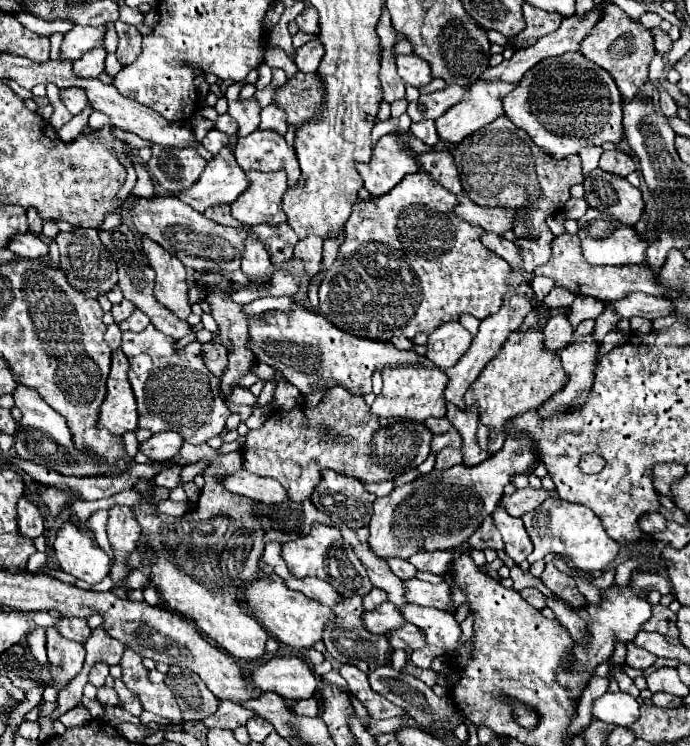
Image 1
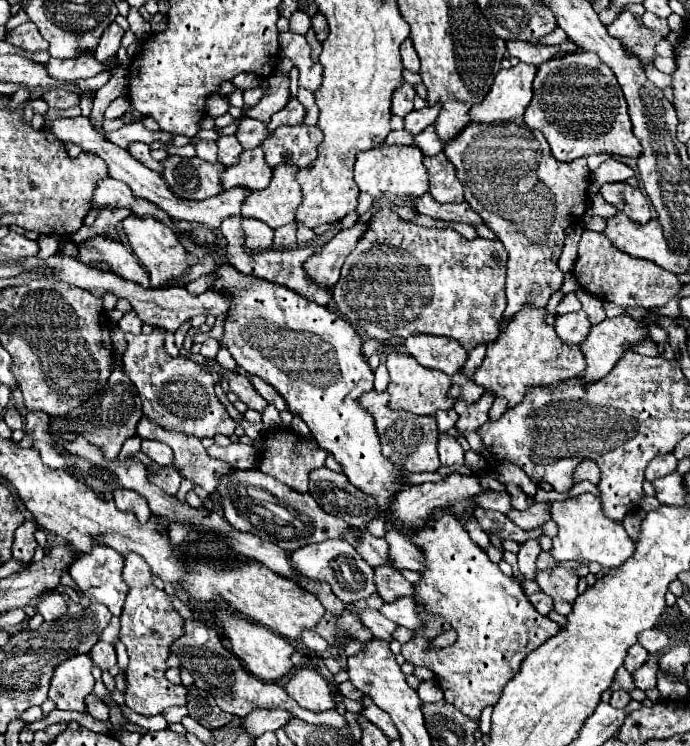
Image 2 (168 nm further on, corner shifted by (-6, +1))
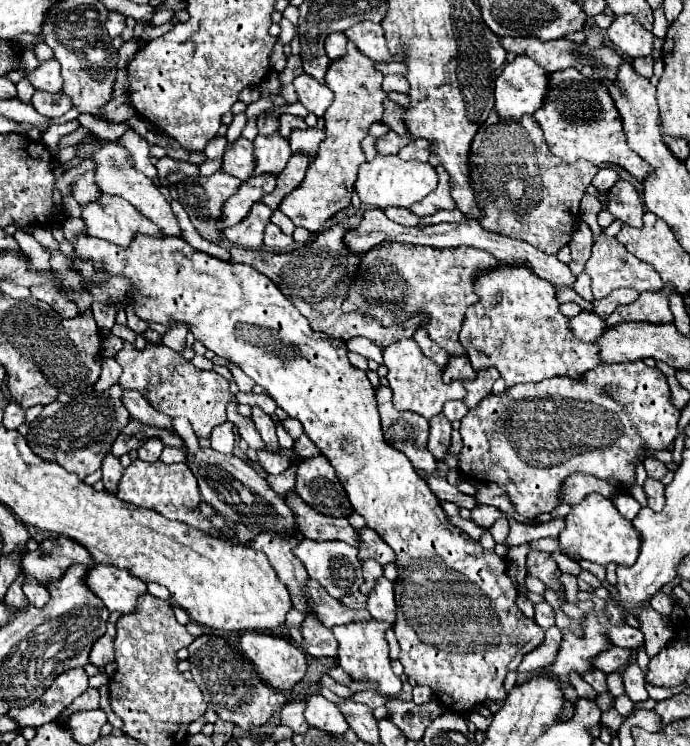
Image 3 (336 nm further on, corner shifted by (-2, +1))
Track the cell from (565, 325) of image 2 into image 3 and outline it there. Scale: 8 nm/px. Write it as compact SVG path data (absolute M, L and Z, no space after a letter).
M581 311L577 317L569 319L569 323L571 323L575 337L579 337L581 341L587 341L587 343L595 343L607 331L605 319L601 319L595 313Z

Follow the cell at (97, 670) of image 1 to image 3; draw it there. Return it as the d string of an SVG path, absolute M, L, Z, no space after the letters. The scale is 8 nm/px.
M105 633L91 649L91 655L89 655L89 663L95 665L95 667L105 667L107 663L111 663L115 657L113 657L113 639Z

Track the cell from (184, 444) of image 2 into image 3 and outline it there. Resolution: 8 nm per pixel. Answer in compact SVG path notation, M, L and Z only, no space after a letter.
M125 389L121 395L121 401L123 401L123 405L131 417L139 417L139 421L155 421L155 425L163 425L165 429L173 431L171 417L153 409L153 405L143 395L139 395L137 391Z

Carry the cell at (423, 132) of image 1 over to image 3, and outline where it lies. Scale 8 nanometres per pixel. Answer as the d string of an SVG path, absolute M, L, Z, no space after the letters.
M413 139L399 151L399 159L403 161L427 161L429 159L429 145L423 139Z

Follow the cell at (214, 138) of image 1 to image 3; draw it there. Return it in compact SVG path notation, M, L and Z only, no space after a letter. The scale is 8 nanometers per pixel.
M239 137L233 145L233 149L225 151L223 155L223 171L237 177L239 181L249 181L255 171L255 147L253 141L247 141L245 137Z

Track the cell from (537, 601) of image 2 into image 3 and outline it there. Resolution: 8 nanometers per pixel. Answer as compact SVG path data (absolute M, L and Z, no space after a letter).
M547 601L535 605L535 621L541 629L549 629L555 625L555 615L553 615L553 609Z

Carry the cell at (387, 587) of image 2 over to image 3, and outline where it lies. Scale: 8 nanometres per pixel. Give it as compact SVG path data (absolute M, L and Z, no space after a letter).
M361 561L361 567L363 567L363 585L359 587L359 591L365 595L371 585L375 585L375 577L381 577L383 575L383 567L377 563L377 561Z

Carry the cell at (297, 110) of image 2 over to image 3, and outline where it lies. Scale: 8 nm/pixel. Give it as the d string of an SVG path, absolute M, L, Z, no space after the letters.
M281 115L281 129L279 129L279 133L281 133L281 137L285 137L285 139L289 139L289 135L291 135L291 131L295 131L295 129L307 129L307 125L305 125L305 119L301 119L301 117L295 117L295 115Z

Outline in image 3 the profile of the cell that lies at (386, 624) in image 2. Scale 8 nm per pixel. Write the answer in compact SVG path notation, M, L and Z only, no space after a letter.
M313 579L307 581L303 593L305 593L307 601L311 603L311 607L315 609L315 615L319 617L319 621L321 621L325 627L329 627L329 629L335 627L335 625L351 623L351 621L371 619L371 615L367 613L367 609L355 611L355 609L345 607L341 601L329 597L329 593L327 593L319 583L315 583Z

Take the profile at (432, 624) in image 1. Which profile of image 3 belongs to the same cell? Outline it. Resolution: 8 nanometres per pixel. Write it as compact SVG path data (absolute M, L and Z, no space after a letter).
M379 577L367 595L367 611L373 619L381 619L387 623L395 621L395 593L393 581Z

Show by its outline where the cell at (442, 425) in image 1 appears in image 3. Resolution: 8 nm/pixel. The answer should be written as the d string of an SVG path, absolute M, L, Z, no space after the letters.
M449 401L443 407L443 415L447 415L449 421L461 421L467 415L467 411L469 411L469 407L463 401Z

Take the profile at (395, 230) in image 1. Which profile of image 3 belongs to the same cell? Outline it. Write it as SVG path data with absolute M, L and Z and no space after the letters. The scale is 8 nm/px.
M383 243L375 249L367 251L363 255L363 261L359 265L359 279L351 285L347 303L343 307L359 309L365 313L371 313L371 317L379 317L383 325L393 325L395 321L403 321L407 313L415 313L415 309L423 309L423 313L431 315L431 321L425 325L429 331L429 337L441 345L449 355L465 355L463 345L459 343L459 331L465 321L465 311L473 303L477 303L477 297L473 293L473 279L477 271L493 269L497 261L491 257L491 253L473 249L473 247L453 247L453 249L435 249L435 247L423 247L423 245L409 245L409 243Z

